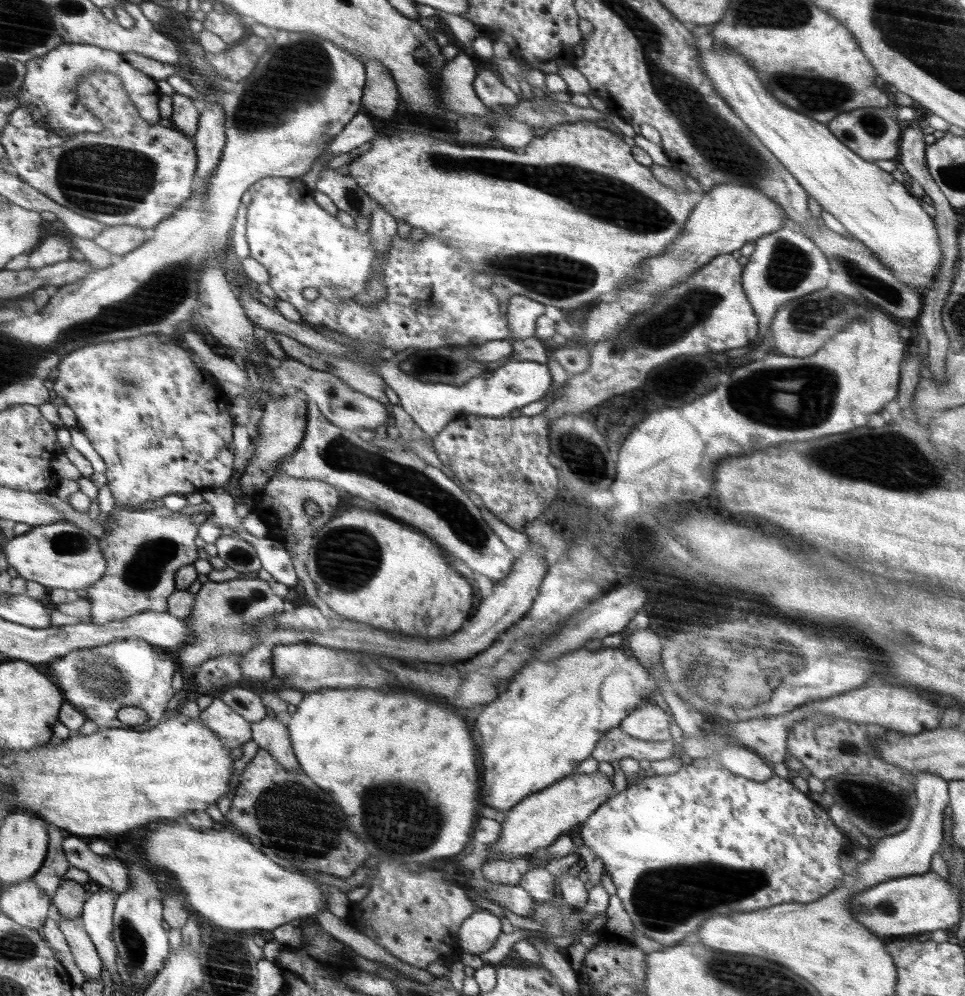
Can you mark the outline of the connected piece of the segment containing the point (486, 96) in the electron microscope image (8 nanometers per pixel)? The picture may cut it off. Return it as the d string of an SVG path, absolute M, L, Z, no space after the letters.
M476 67L476 78L472 85L478 98L489 108L496 105L515 105L520 101L518 94L504 85L501 77L486 67Z

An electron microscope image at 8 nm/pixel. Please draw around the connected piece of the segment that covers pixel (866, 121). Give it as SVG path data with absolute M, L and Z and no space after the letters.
M864 107L860 110L852 110L848 114L840 114L836 122L826 124L839 137L844 146L851 147L860 158L871 160L890 160L900 152L900 126L898 122L888 116L886 107Z

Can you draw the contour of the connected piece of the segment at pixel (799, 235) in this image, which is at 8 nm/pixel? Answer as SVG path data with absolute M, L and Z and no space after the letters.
M790 226L760 237L754 243L754 252L744 261L743 288L760 318L760 334L765 335L775 314L788 301L826 287L830 264L804 230L790 229Z

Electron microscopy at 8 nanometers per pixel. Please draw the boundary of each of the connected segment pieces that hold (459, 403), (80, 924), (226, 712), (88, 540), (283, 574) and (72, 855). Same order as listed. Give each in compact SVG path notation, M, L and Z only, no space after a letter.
M382 358L374 359L370 366L372 370L380 372L384 382L398 395L399 406L430 437L436 436L450 422L467 414L490 417L514 415L524 406L540 401L552 387L552 374L548 365L531 360L508 361L497 369L486 370L462 386L445 382L422 382L404 373L394 362Z
M61 915L59 925L66 934L76 957L76 962L87 980L100 978L104 959L102 959L97 945L85 927L85 917L73 919Z
M215 698L213 703L202 711L200 718L204 719L208 726L211 726L227 742L228 747L232 747L237 752L240 746L252 740L251 722L238 714L223 698Z
M69 521L54 522L42 528L32 530L30 534L18 536L3 550L10 566L28 581L40 581L53 589L87 589L103 580L108 572L108 557L104 554L103 540L92 532L82 530Z
M238 526L234 531L239 538L246 540L255 548L257 556L261 562L261 568L267 570L272 578L279 583L285 584L290 590L296 586L296 572L292 568L291 556L286 551L285 546L280 546L275 540L270 538L256 538L251 535L243 526Z
M72 835L64 840L64 850L74 867L89 873L96 887L109 887L120 895L131 888L131 871L127 863L96 854L80 836Z

